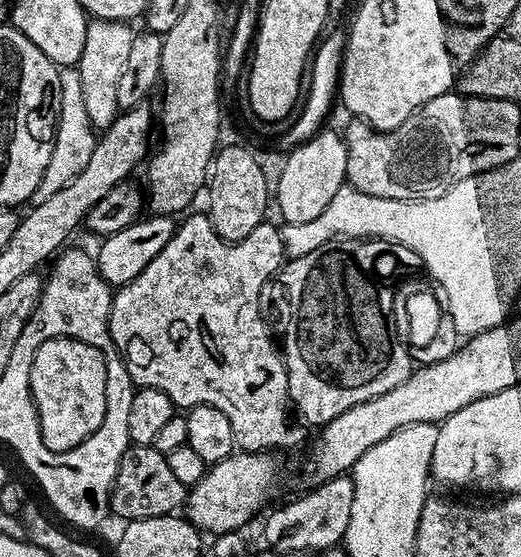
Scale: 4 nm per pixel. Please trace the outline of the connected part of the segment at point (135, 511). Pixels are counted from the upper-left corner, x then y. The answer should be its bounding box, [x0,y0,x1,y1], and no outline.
[109,444,187,522]

